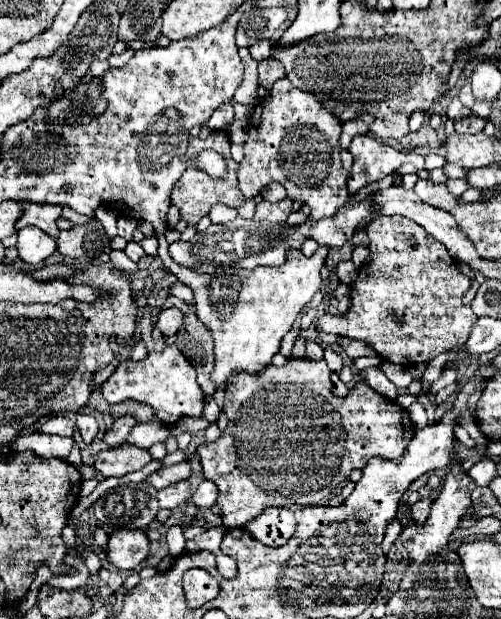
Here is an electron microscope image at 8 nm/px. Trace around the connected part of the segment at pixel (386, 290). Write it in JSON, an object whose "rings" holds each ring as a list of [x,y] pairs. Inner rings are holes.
{"rings":[[[392,215],[380,217],[380,221],[372,221],[366,229],[370,237],[370,261],[360,267],[359,276],[350,291],[351,305],[344,315],[324,313],[316,327],[319,331],[350,337],[368,343],[384,361],[396,365],[412,365],[412,363],[428,363],[436,355],[450,351],[456,345],[468,341],[470,329],[476,323],[476,315],[472,313],[470,305],[462,303],[462,295],[470,289],[470,279],[460,273],[458,263],[450,257],[446,247],[426,233],[424,227],[416,225],[408,217]],[[408,237],[418,239],[418,247],[410,247],[406,243]]]}

